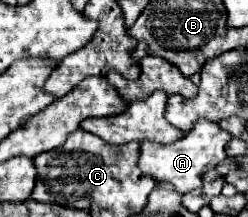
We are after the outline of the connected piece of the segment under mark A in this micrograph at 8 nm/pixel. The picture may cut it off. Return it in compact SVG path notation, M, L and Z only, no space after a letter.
M196 121L190 131L186 131L178 141L162 145L162 143L150 143L142 141L140 143L140 159L138 167L142 173L152 175L158 183L170 183L178 193L194 191L202 187L202 175L210 169L214 169L220 161L226 159L226 143L232 139L230 133L220 129L212 121Z

